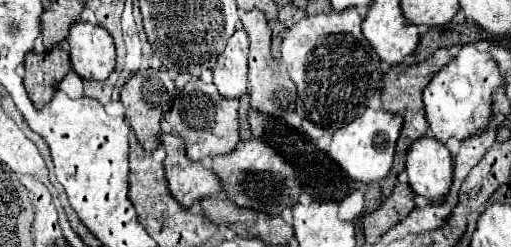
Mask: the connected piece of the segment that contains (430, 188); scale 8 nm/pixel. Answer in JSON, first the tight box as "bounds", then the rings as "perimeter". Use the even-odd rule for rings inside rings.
{"bounds":[407,136,451,200],"perimeter":[[[425,136],[407,150],[407,176],[415,194],[427,200],[441,200],[451,186],[451,154],[439,140]]]}

